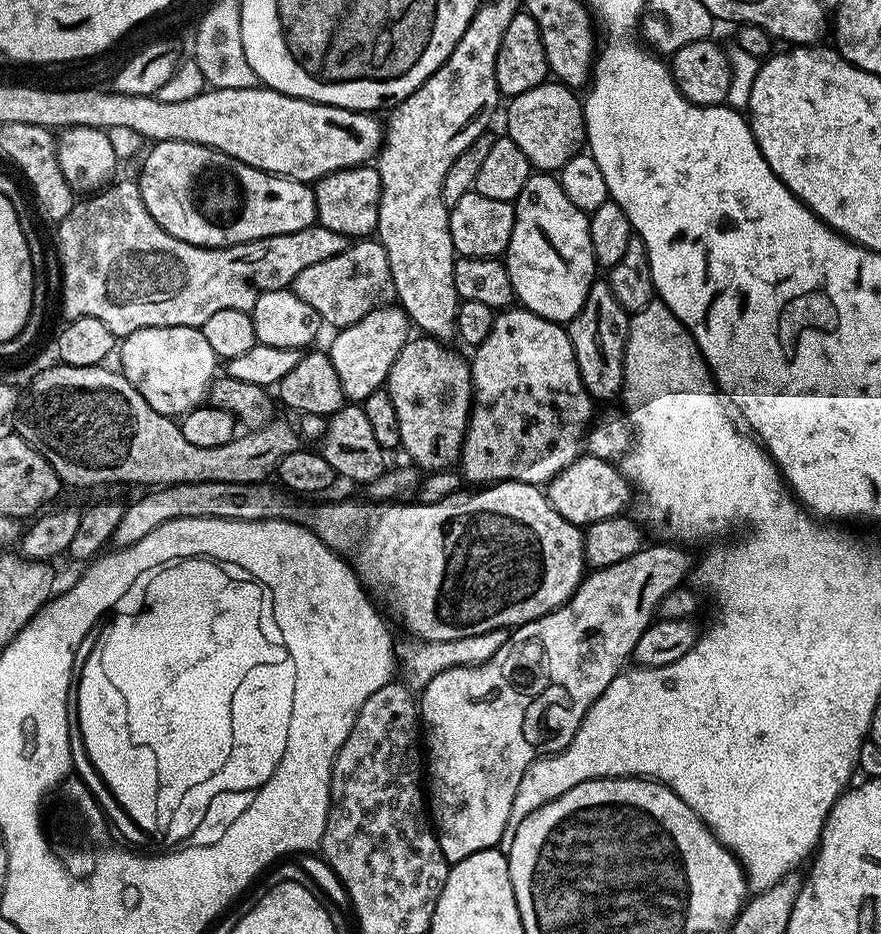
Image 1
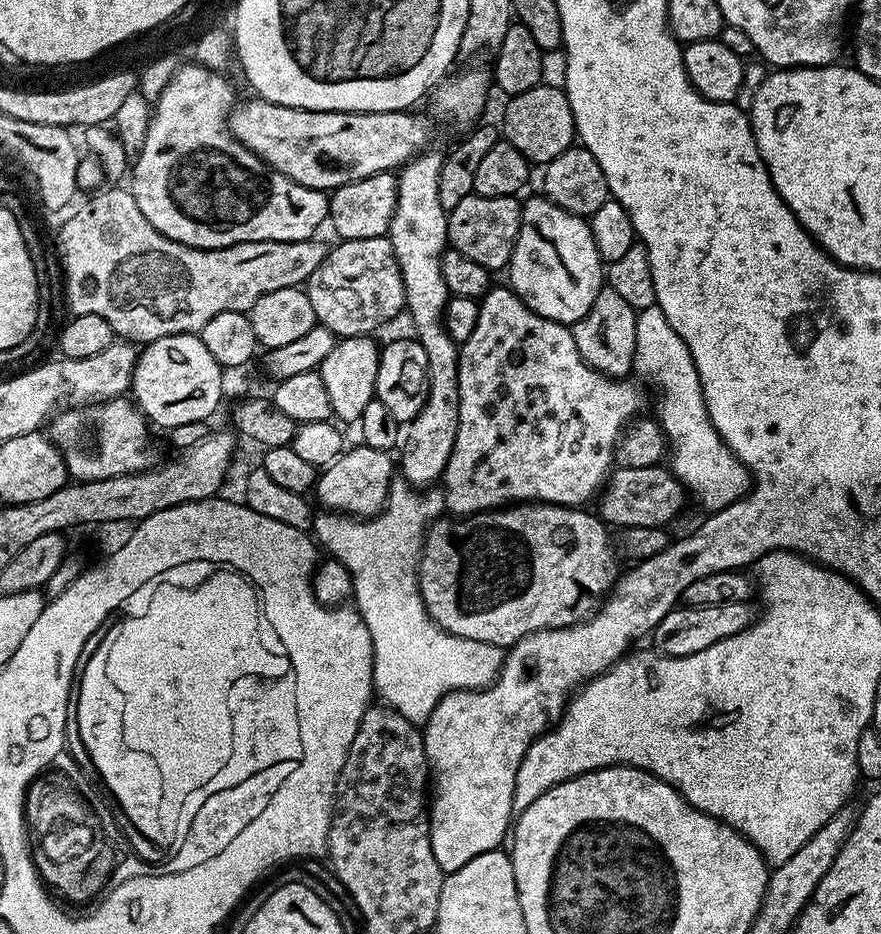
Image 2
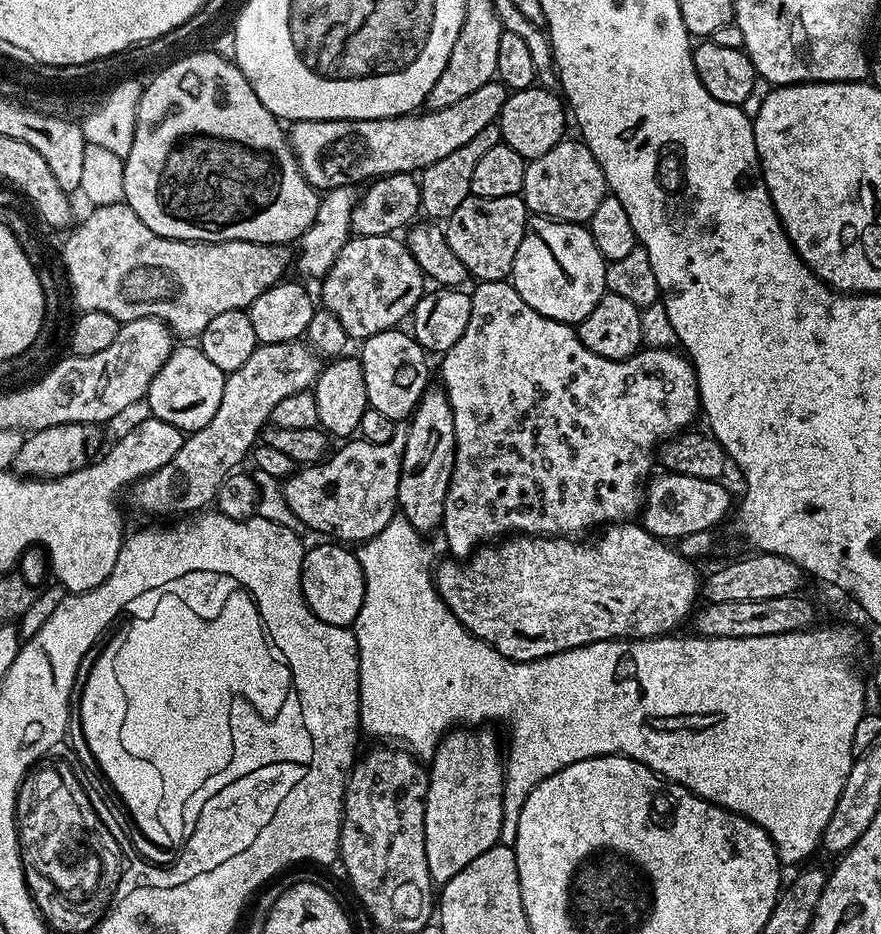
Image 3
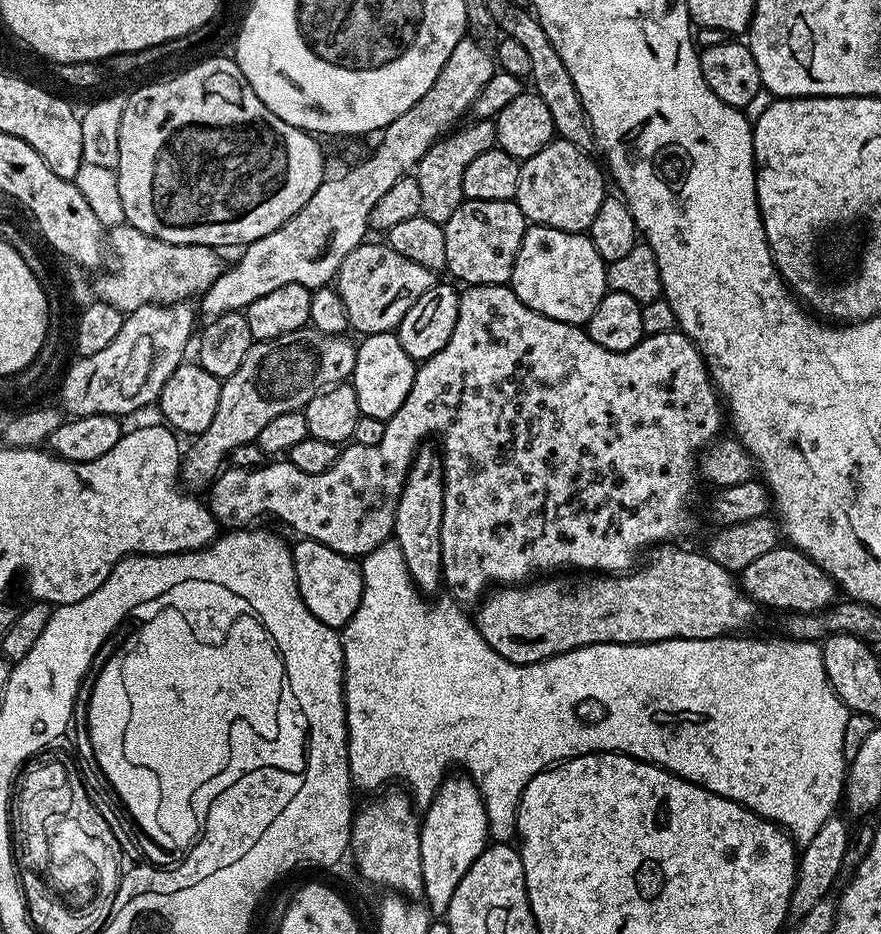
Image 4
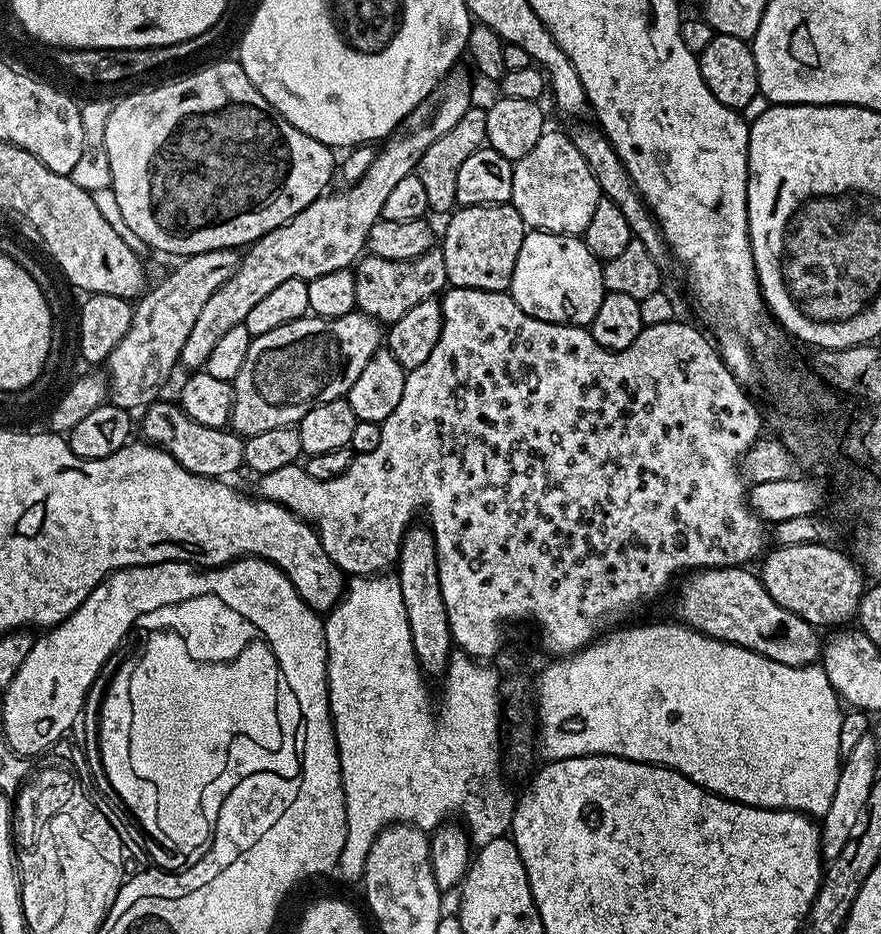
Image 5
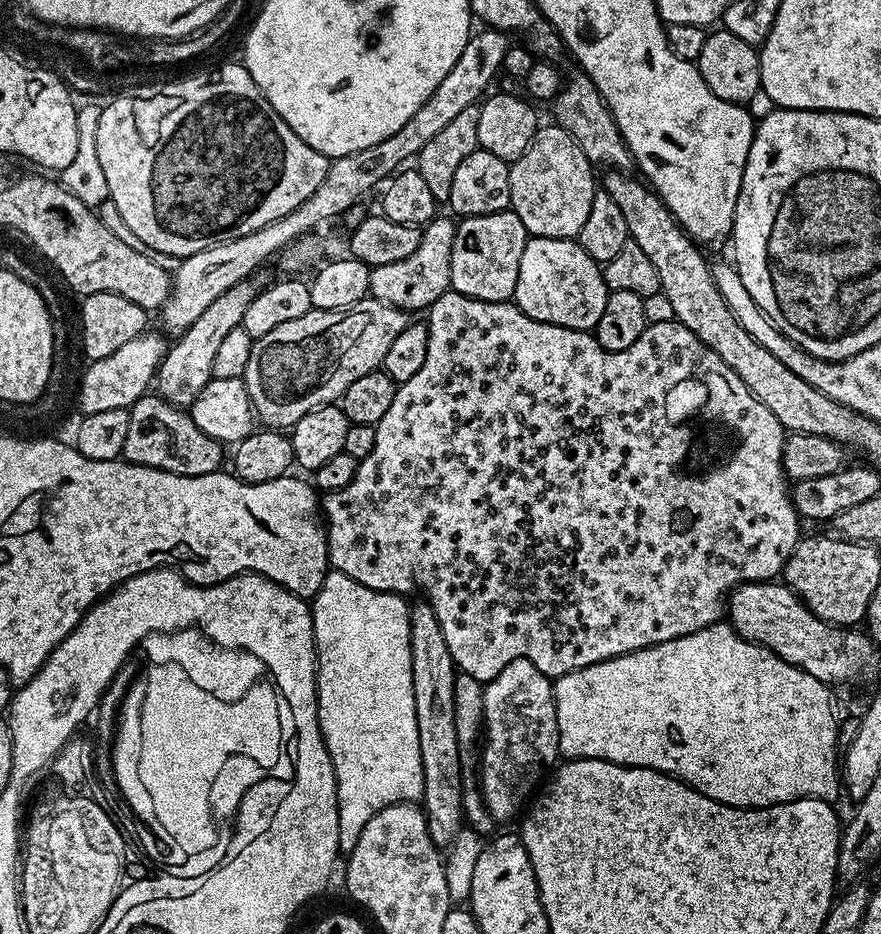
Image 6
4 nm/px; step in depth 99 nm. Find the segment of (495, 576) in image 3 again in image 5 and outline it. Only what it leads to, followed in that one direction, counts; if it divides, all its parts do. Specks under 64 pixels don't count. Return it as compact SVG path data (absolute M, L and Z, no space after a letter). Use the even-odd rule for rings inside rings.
M744 566L702 568L685 575L676 592L676 616L679 623L696 629L703 636L713 636L726 644L754 650L774 662L805 668L821 659L822 636L810 622L790 614L770 594L755 571Z

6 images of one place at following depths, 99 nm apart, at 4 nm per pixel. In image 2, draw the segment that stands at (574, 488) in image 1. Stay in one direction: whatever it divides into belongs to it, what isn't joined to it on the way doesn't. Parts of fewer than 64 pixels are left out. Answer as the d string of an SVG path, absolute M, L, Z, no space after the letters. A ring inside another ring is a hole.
M613 467L599 497L598 515L605 524L616 530L634 526L664 528L684 508L686 489L667 467L617 468Z

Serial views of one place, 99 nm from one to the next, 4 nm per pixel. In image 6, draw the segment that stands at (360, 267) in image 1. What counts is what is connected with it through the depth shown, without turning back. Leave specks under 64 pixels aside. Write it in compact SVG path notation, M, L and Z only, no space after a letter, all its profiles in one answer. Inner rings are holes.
M443 214L423 225L420 245L410 258L402 258L402 262L386 262L386 266L378 266L370 271L370 286L368 291L371 299L386 302L392 308L421 308L427 310L443 292L449 291L450 254L456 233L457 221L447 220Z

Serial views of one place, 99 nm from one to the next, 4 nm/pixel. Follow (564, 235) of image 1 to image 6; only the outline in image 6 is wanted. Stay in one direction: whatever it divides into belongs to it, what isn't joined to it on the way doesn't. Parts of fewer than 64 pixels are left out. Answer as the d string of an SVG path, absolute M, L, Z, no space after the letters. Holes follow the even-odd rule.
M533 236L529 239L526 250L522 250L514 303L527 316L538 322L557 324L563 328L595 329L598 318L602 318L602 310L606 310L606 298L609 291L610 289L604 284L601 265L592 260L590 254L586 254L586 250L582 250L582 246L575 239L559 240Z

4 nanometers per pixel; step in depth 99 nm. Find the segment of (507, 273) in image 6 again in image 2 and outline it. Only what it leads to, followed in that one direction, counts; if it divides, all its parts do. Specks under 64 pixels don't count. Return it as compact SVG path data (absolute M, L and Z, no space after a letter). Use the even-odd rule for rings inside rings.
M473 194L462 198L462 202L448 212L449 245L466 254L466 258L474 258L478 266L489 270L507 269L518 238L521 207L521 201L516 196L490 198Z

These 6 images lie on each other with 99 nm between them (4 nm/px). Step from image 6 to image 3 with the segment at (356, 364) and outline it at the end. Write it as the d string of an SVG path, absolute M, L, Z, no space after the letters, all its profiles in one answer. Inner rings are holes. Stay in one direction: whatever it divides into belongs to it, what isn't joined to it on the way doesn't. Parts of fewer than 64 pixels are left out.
M303 339L257 346L238 370L227 373L222 402L218 402L214 418L197 432L185 435L184 445L166 466L131 485L133 506L152 516L172 516L175 512L196 514L207 509L216 499L218 486L253 451L258 437L271 421L274 406L282 398L290 398L290 394L309 391L319 378L321 367L321 357Z

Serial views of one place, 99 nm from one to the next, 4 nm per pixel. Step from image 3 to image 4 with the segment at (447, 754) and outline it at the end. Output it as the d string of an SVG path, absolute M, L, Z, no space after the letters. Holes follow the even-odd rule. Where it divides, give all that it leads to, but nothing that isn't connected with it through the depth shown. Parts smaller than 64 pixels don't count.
M467 774L449 775L427 808L423 809L420 821L422 900L433 917L447 917L450 898L454 898L462 874L474 866L489 843L486 806L475 782Z

